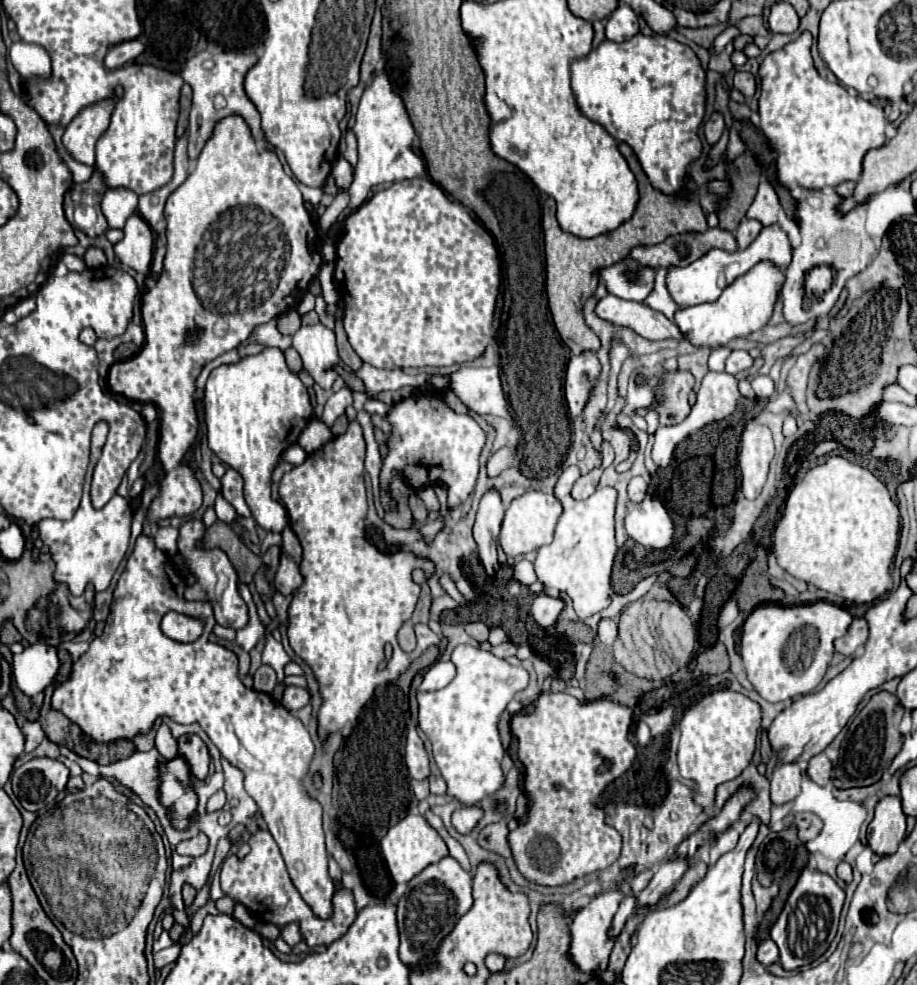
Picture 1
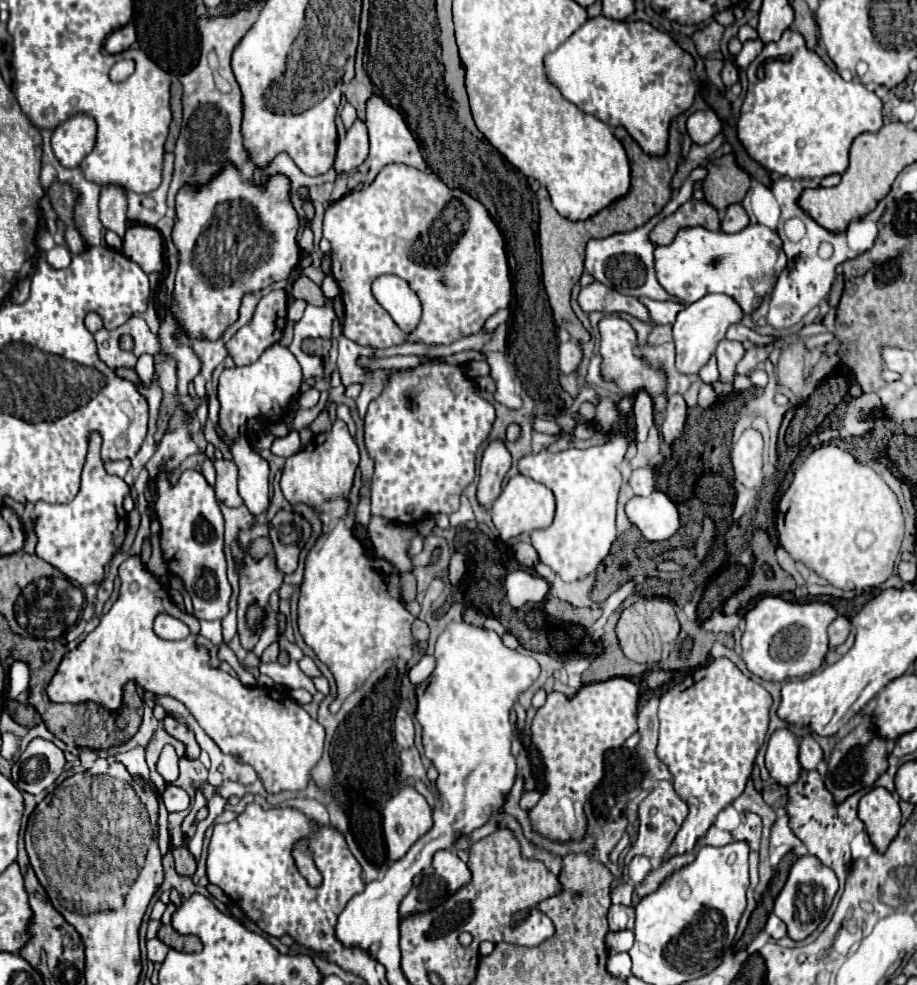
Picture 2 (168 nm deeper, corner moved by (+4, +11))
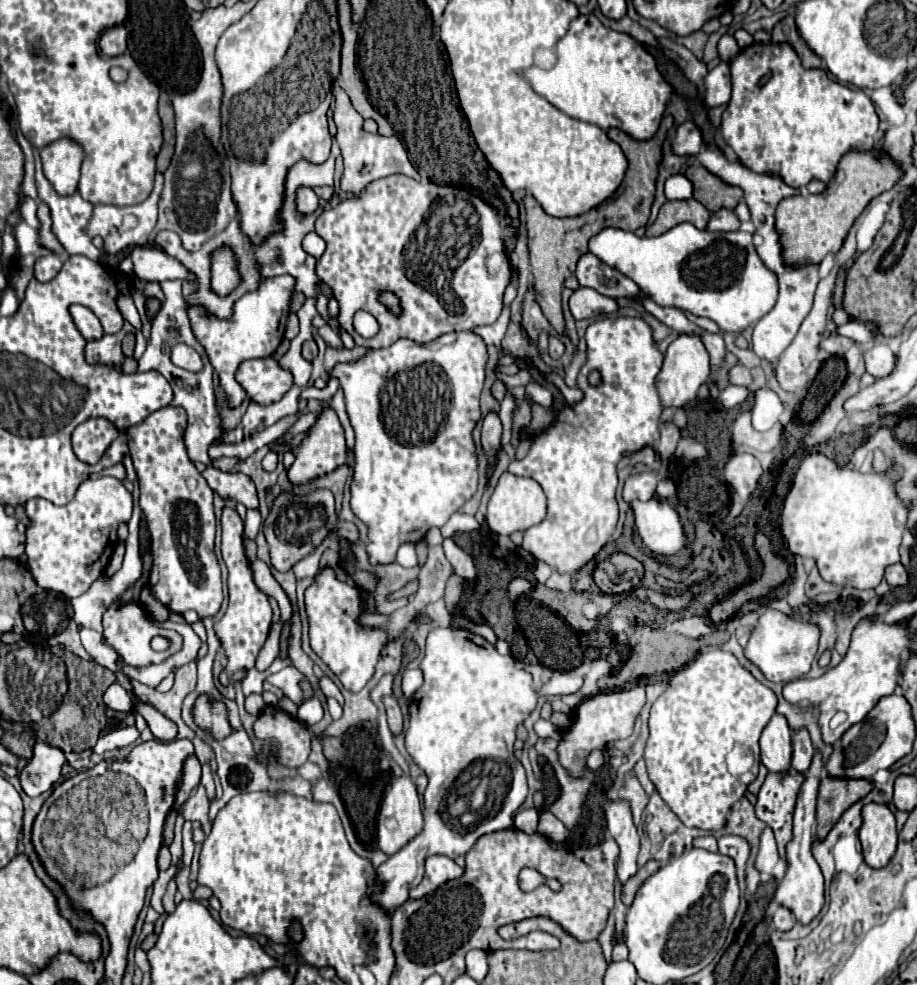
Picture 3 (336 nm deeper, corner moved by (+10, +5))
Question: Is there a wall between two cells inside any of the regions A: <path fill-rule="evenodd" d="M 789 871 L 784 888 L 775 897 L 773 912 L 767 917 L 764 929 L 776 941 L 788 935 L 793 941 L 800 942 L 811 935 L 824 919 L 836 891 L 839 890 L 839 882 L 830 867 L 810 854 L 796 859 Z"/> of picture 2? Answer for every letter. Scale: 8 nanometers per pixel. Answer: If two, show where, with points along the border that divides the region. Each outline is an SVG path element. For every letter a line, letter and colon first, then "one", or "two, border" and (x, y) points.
A: two, border (772, 912), (784, 923), (787, 934)

